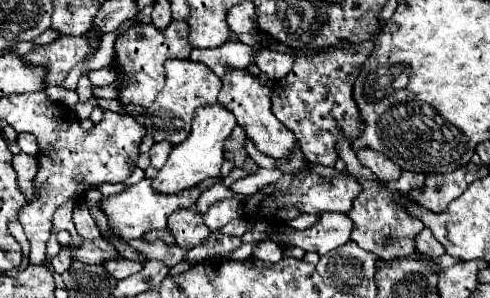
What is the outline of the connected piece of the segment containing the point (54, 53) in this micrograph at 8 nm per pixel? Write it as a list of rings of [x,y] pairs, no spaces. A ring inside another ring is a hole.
[[[84,36],[58,38],[52,44],[38,46],[22,58],[24,64],[46,64],[46,86],[62,86],[72,66],[92,54],[92,44]]]

